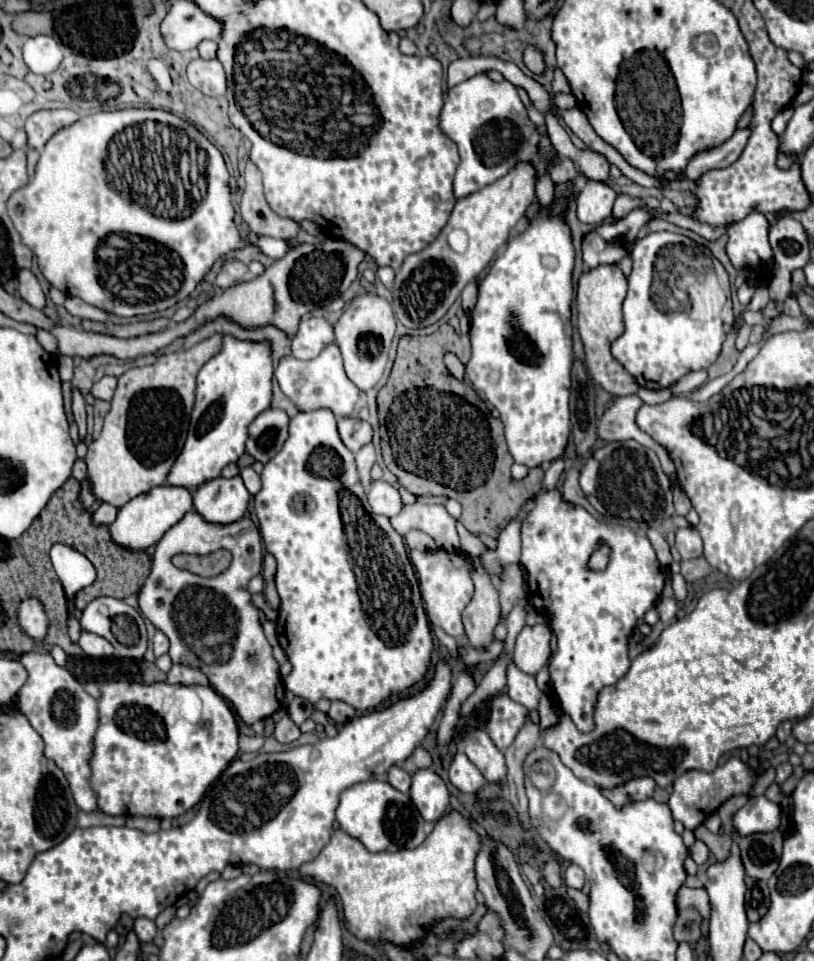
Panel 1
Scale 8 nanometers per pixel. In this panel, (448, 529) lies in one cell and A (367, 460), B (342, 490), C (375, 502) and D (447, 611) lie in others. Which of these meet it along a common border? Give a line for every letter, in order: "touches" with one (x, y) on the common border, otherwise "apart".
A: apart
B: touches (395, 529)
C: touches (397, 513)
D: touches (448, 551)

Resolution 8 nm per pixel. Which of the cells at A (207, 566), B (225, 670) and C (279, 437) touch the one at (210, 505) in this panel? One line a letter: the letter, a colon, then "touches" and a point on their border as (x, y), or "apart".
A: apart
B: touches (217, 522)
C: apart

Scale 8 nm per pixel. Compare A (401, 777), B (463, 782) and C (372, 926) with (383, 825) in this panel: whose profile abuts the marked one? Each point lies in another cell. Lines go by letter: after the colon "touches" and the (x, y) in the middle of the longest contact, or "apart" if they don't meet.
A: touches (395, 787)
B: apart
C: touches (385, 850)

